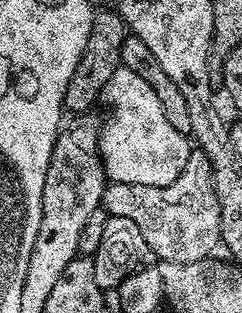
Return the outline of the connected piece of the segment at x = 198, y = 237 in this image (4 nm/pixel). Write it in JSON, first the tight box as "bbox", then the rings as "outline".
{"bbox":[101,149,223,263],"outline":[[[198,149],[192,150],[185,169],[181,169],[181,177],[164,187],[108,182],[103,190],[101,207],[108,216],[129,217],[129,221],[141,229],[141,237],[145,237],[152,256],[163,263],[195,263],[208,258],[214,252],[211,250],[215,246],[218,248],[221,243],[223,214],[219,211],[219,198],[215,192],[215,174],[211,172],[211,163],[206,155]]]}

